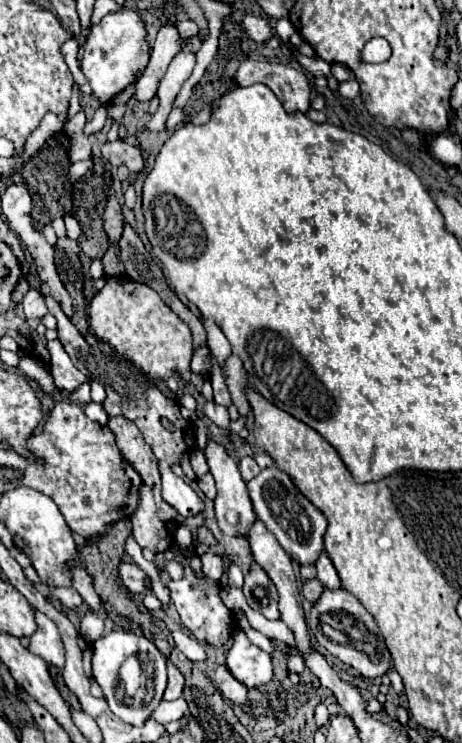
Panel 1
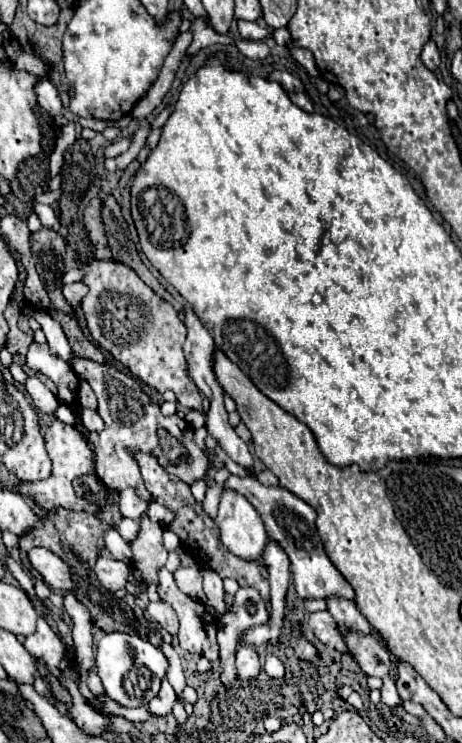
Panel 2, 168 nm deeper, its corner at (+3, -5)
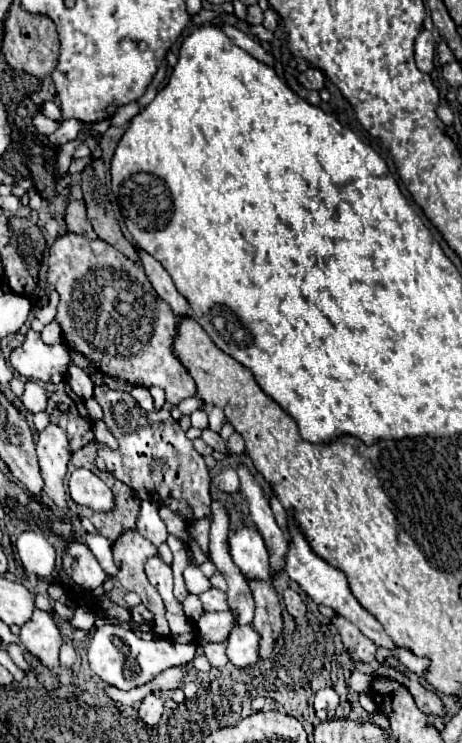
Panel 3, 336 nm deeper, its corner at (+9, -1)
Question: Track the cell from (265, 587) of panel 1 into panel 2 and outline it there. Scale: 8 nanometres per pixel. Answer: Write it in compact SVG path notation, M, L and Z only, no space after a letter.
M239 588L233 596L233 606L217 622L217 644L219 644L219 674L225 684L237 678L235 672L235 648L239 636L251 626L265 624L269 618L265 602L255 588Z

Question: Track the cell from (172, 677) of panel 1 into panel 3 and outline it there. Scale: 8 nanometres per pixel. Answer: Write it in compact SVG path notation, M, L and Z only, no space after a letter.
M149 694L143 698L141 708L139 708L139 716L145 720L147 726L157 726L163 714L163 698L159 694Z

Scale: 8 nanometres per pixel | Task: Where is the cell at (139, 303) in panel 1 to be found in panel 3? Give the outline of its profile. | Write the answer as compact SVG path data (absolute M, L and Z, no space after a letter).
M65 234L57 238L57 242L49 250L47 282L61 294L55 320L61 324L67 344L73 350L85 354L101 372L145 388L161 386L167 394L167 402L173 406L189 396L195 396L195 382L173 352L179 318L175 318L167 302L163 302L159 294L155 294L155 288L151 286L139 264L131 262L103 240L89 240L79 234Z

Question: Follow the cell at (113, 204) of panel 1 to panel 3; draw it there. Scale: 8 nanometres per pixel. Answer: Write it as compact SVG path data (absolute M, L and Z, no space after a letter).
M71 200L69 206L67 206L67 212L65 212L65 222L67 222L67 228L75 234L81 234L81 236L87 236L91 240L97 238L89 218L87 218L87 208L85 208L85 202L83 200Z

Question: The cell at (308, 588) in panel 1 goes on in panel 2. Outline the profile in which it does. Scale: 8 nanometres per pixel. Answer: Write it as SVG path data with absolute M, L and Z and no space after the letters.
M313 612L309 616L309 628L313 630L313 634L329 648L335 648L343 654L349 654L349 648L345 646L345 640L341 636L341 632L335 626L335 620L331 618L329 612Z

